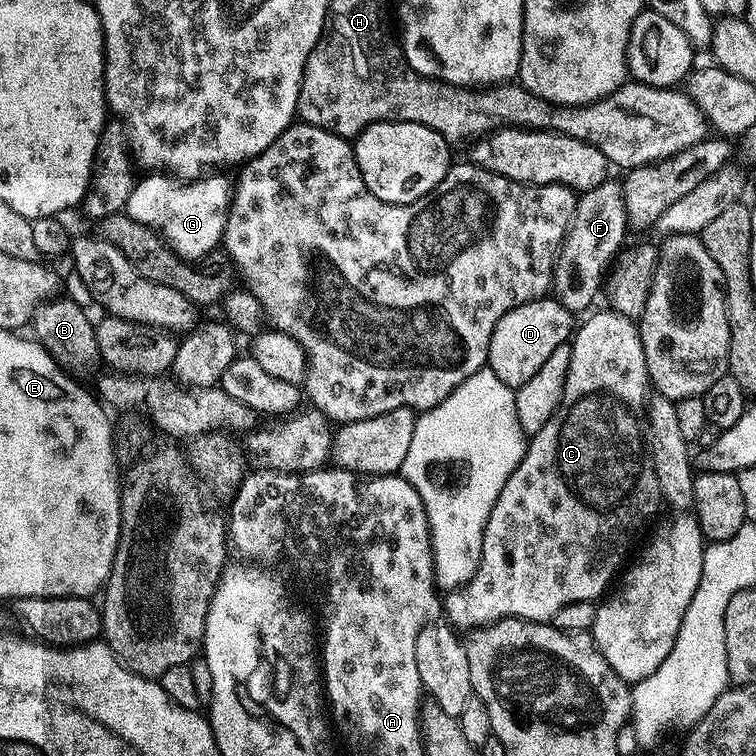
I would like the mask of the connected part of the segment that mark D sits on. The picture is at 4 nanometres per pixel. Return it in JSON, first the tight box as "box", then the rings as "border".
{"box":[487,298,574,390],"border":[[[541,298],[531,300],[514,310],[510,310],[494,326],[494,334],[490,334],[490,350],[488,351],[487,367],[492,369],[506,386],[513,390],[520,388],[538,370],[558,346],[569,343],[574,332],[573,313],[566,310],[560,301],[555,298]]]}

